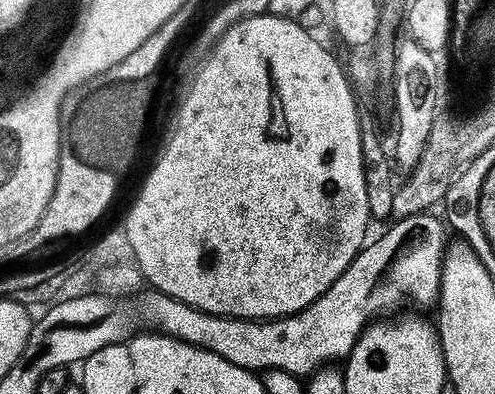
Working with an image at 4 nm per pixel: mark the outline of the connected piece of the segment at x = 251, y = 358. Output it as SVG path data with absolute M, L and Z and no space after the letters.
M425 212L393 221L392 227L381 238L373 237L365 245L346 272L342 272L342 276L338 276L314 304L297 314L267 320L227 318L190 308L190 304L182 304L182 300L174 300L160 290L148 288L145 294L135 295L132 318L140 325L137 327L145 331L165 334L179 342L209 350L214 356L222 356L222 360L230 360L230 364L238 364L238 368L253 372L281 370L297 376L311 376L322 366L347 359L358 336L370 322L403 311L400 309L408 301L420 306L437 305L440 269L444 267L450 239L445 223L434 214Z

